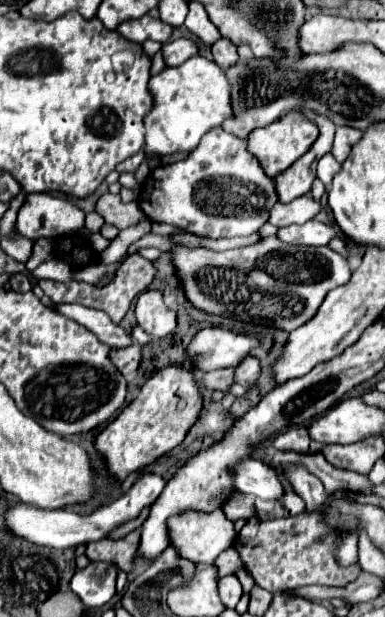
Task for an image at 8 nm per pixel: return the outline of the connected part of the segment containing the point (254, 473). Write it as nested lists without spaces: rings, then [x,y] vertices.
[[[248,458],[236,468],[236,488],[244,494],[252,494],[262,500],[280,500],[284,498],[284,486],[280,482],[280,470],[266,466],[260,458]]]

